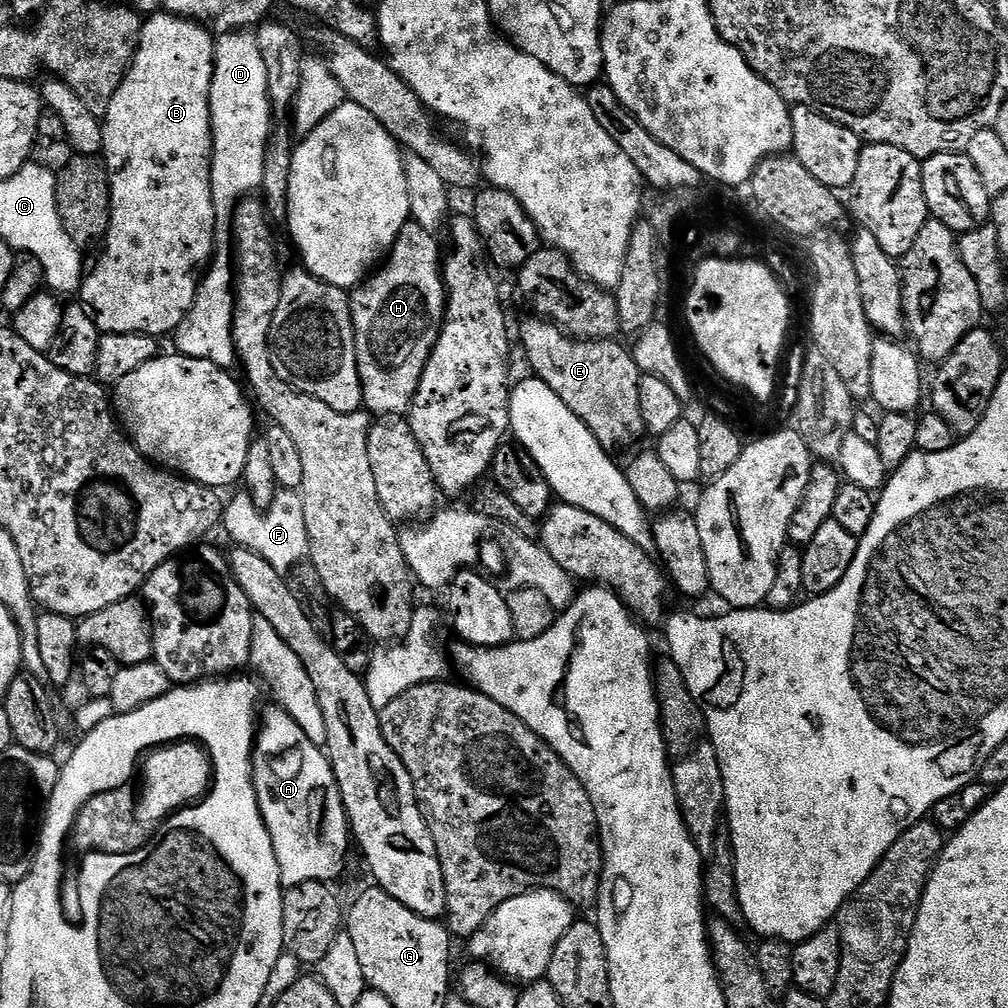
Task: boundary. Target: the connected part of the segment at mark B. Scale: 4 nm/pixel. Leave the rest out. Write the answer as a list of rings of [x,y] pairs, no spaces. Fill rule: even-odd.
[[[163,10],[149,15],[143,21],[140,30],[140,41],[136,47],[135,52],[132,54],[132,63],[128,70],[128,75],[125,76],[122,86],[118,86],[118,90],[114,94],[114,102],[110,102],[110,110],[106,110],[106,114],[102,117],[104,126],[104,150],[102,153],[102,160],[107,167],[108,182],[109,182],[109,205],[112,207],[110,210],[110,222],[108,235],[102,241],[102,248],[104,253],[100,256],[100,261],[96,264],[96,269],[89,271],[84,277],[84,282],[80,286],[78,293],[79,299],[82,301],[85,308],[92,313],[96,324],[100,327],[101,333],[107,334],[113,332],[114,334],[142,334],[143,336],[154,336],[163,338],[164,335],[175,333],[176,327],[183,322],[186,314],[190,310],[190,306],[194,306],[194,294],[200,285],[201,273],[207,269],[208,265],[212,262],[212,253],[216,242],[216,215],[214,214],[214,202],[212,201],[212,191],[210,190],[210,170],[212,169],[212,123],[210,122],[210,86],[214,78],[214,62],[216,61],[216,40],[213,33],[209,31],[205,25],[187,19],[183,16],[174,16],[170,12]]]

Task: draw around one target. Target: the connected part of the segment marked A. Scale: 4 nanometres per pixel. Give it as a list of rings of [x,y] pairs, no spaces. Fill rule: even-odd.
[[[271,707],[265,712],[263,709],[262,719],[258,724],[252,753],[252,784],[256,787],[260,813],[270,834],[274,854],[278,858],[280,883],[285,889],[289,889],[302,882],[333,882],[344,872],[348,840],[350,844],[350,825],[332,764],[328,761],[325,749],[306,738],[306,730],[302,730],[302,726],[298,726],[298,722],[290,718],[285,708]]]

